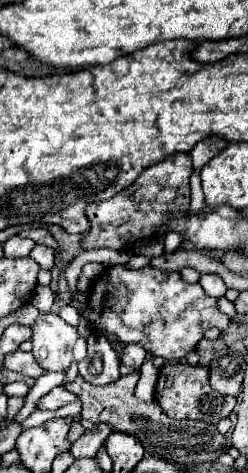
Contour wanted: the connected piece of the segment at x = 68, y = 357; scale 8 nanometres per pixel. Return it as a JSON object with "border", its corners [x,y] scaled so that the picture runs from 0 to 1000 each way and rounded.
{"border":[[[157,664],[133,698],[133,748],[181,782],[270,782],[294,765],[294,732],[319,715],[310,698],[238,664]]]}

